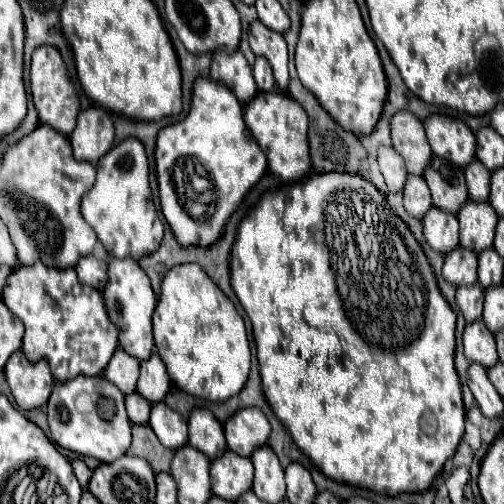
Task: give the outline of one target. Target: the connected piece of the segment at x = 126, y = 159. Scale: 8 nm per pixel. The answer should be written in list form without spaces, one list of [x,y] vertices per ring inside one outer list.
[[[128,137],[114,145],[96,165],[98,177],[94,187],[82,197],[82,213],[88,225],[96,231],[98,241],[114,257],[142,259],[154,253],[162,241],[162,221],[152,203],[148,185],[148,159],[144,145]]]

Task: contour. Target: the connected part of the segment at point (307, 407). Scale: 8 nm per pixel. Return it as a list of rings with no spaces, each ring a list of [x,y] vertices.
[[[314,173],[298,181],[296,185],[284,185],[276,191],[268,191],[238,225],[238,237],[232,247],[230,269],[234,293],[252,321],[264,395],[276,417],[280,417],[284,427],[290,431],[300,451],[306,453],[326,477],[338,483],[364,487],[388,497],[396,497],[400,493],[428,491],[432,479],[454,455],[464,435],[466,411],[462,403],[458,373],[454,369],[456,315],[446,303],[446,299],[440,295],[436,277],[422,247],[410,233],[408,225],[390,209],[386,197],[370,181],[362,179],[360,175],[348,173]]]

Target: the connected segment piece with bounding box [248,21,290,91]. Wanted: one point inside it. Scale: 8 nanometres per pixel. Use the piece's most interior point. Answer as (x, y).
(265, 43)

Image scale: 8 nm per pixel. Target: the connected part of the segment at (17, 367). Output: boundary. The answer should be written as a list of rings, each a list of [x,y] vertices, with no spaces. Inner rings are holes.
[[[18,349],[10,355],[4,373],[18,407],[40,409],[46,405],[50,391],[54,387],[54,377],[48,365],[44,365],[44,361],[32,365]]]

